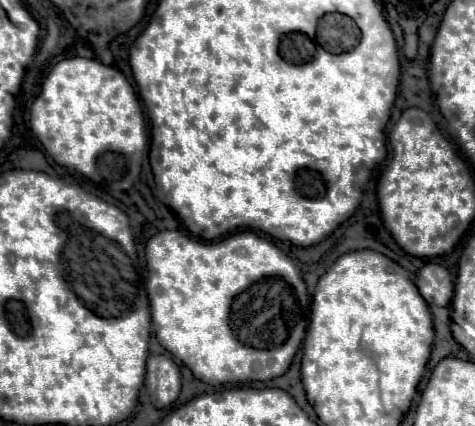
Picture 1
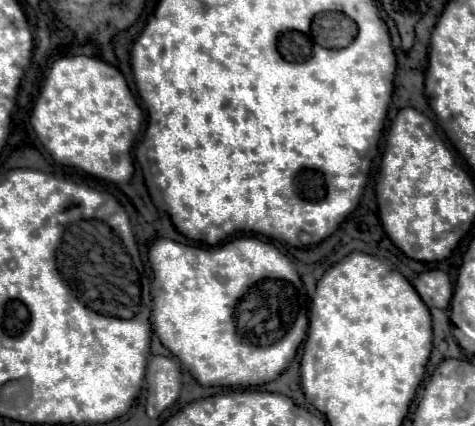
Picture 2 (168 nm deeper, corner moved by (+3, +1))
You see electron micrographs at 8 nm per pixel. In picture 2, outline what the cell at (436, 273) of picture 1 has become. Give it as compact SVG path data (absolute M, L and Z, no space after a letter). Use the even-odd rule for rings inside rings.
M442 270L422 272L412 284L418 290L420 298L426 302L426 306L440 308L440 310L448 308L452 298L452 282L446 272Z

